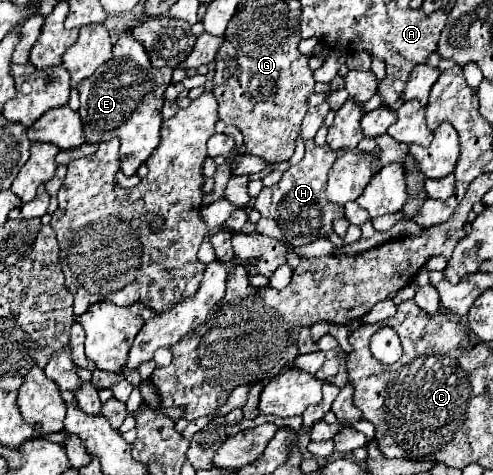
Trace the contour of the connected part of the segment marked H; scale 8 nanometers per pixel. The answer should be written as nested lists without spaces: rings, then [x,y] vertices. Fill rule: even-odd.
[[[308,140],[304,158],[296,166],[288,168],[280,182],[276,182],[270,188],[264,188],[252,202],[252,206],[256,206],[256,210],[260,212],[260,216],[276,220],[284,238],[292,246],[308,246],[322,236],[328,238],[332,234],[332,222],[336,218],[344,218],[344,208],[328,202],[324,194],[326,174],[334,164],[334,156],[336,152],[332,152],[328,144],[316,146],[312,140]]]

